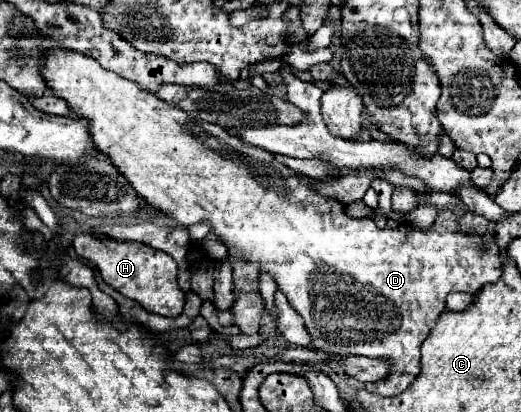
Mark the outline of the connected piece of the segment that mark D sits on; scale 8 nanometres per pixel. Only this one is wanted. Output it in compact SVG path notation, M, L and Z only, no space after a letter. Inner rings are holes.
M45 38L43 48L47 52L47 58L43 60L41 66L43 66L43 76L47 76L47 82L49 82L47 86L53 90L55 96L67 100L67 104L73 110L73 116L83 116L83 118L87 118L91 122L91 136L95 138L95 146L99 146L99 150L103 150L111 158L111 162L131 182L135 192L153 210L163 212L177 226L189 228L189 226L195 226L195 224L207 224L211 228L211 232L217 234L219 240L227 246L227 250L229 250L227 260L233 266L235 298L237 298L237 294L247 294L247 292L253 294L255 292L255 274L267 272L277 282L277 288L287 296L289 304L295 308L295 312L305 320L305 328L307 328L307 332L313 338L311 348L323 350L327 354L359 354L359 356L367 356L367 358L383 358L383 360L389 362L387 378L381 380L381 386L365 386L367 392L373 392L373 394L379 394L379 396L395 396L395 394L403 392L411 384L411 380L415 380L415 374L419 374L419 348L421 348L423 340L427 338L427 334L435 328L437 320L441 318L441 314L445 310L447 294L449 292L479 292L485 284L495 284L501 278L501 272L503 272L501 266L503 264L499 262L499 247L489 233L489 222L485 218L479 218L477 214L471 214L471 212L467 212L463 216L455 216L451 210L441 210L437 220L435 220L435 224L433 224L433 228L429 232L419 232L419 230L415 230L411 226L405 226L405 228L401 226L397 230L389 230L389 228L379 230L375 226L373 218L367 218L367 216L365 218L351 218L351 216L347 216L345 206L339 200L321 196L315 190L315 182L317 180L313 180L313 178L309 178L305 174L299 174L299 172L287 168L285 164L277 162L275 156L271 156L271 152L241 142L241 138L237 138L235 134L229 134L225 128L219 128L215 124L199 122L199 120L189 118L187 114L183 114L183 110L177 110L177 106L171 106L171 104L163 102L163 100L155 98L151 92L141 90L135 82L125 80L119 74L105 70L95 58L89 58L89 56L83 56L83 54L77 54L77 52L69 52L63 46L59 46L57 42L53 42L51 38ZM459 224L461 226L471 226L471 230L476 230L475 238L465 238L462 235L455 234L455 226L459 226ZM481 240L485 240L487 248L490 249L482 254L479 250L479 242Z

